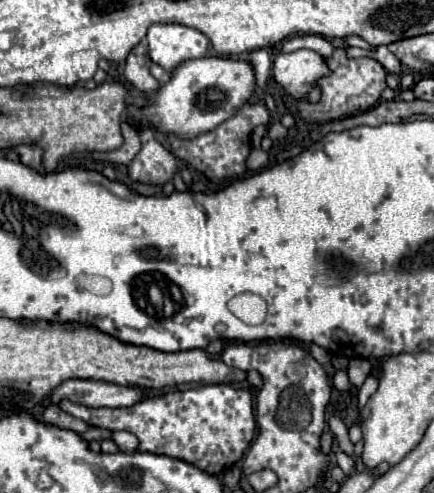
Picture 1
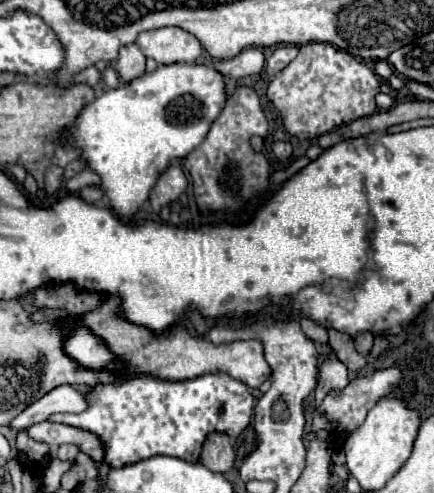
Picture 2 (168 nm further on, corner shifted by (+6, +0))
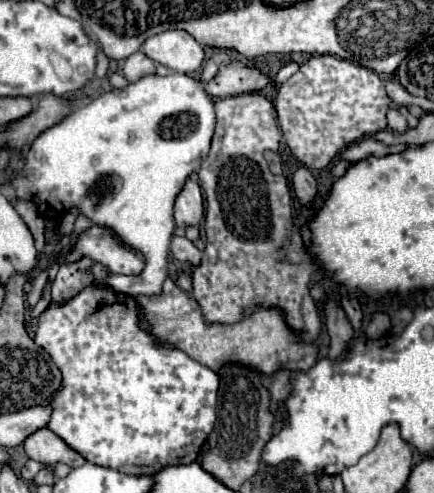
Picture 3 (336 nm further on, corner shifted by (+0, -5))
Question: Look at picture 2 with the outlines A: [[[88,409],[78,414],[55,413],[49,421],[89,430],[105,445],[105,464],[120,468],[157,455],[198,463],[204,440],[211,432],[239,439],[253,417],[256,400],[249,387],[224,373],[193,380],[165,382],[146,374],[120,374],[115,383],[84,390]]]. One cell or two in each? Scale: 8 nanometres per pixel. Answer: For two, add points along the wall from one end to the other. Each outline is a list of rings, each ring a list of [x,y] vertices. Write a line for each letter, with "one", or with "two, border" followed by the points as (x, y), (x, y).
A: one

